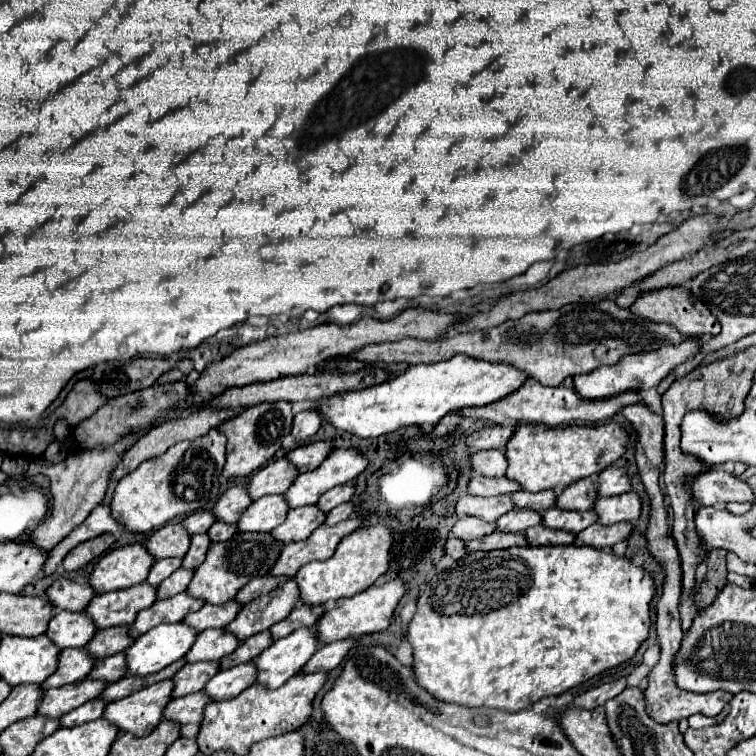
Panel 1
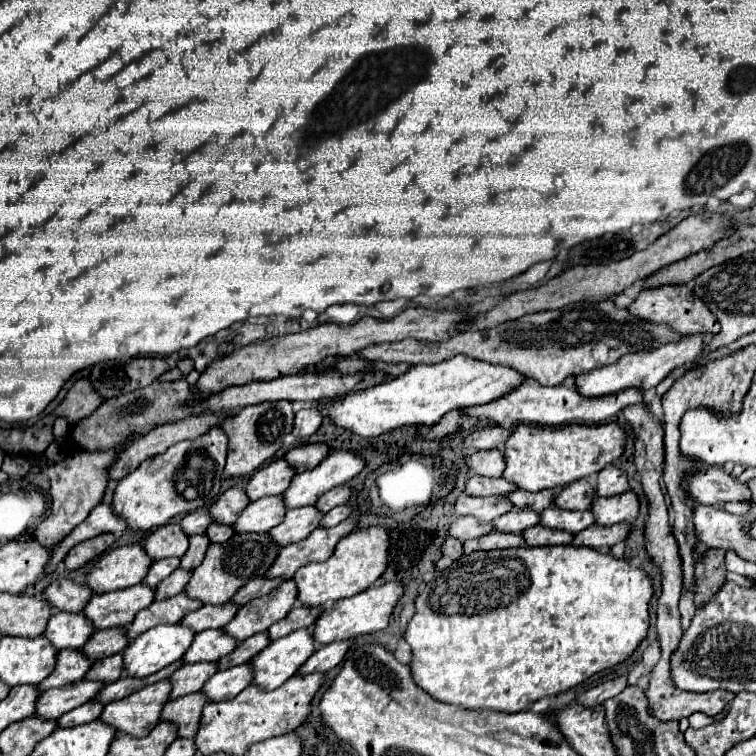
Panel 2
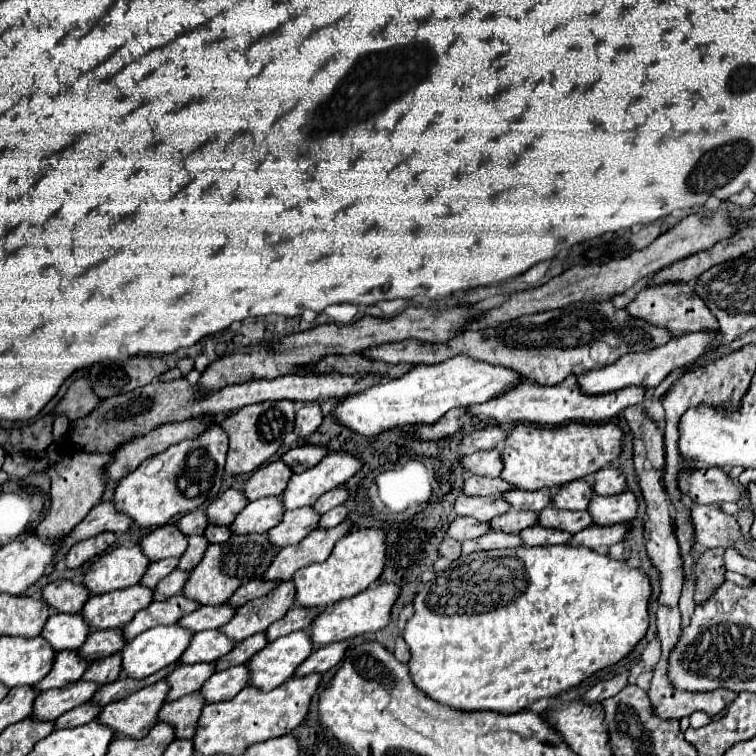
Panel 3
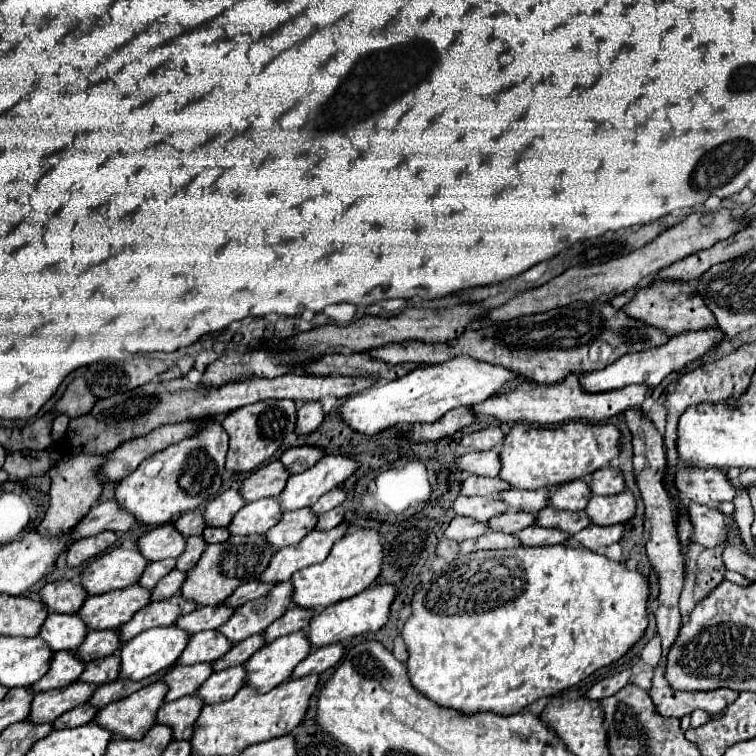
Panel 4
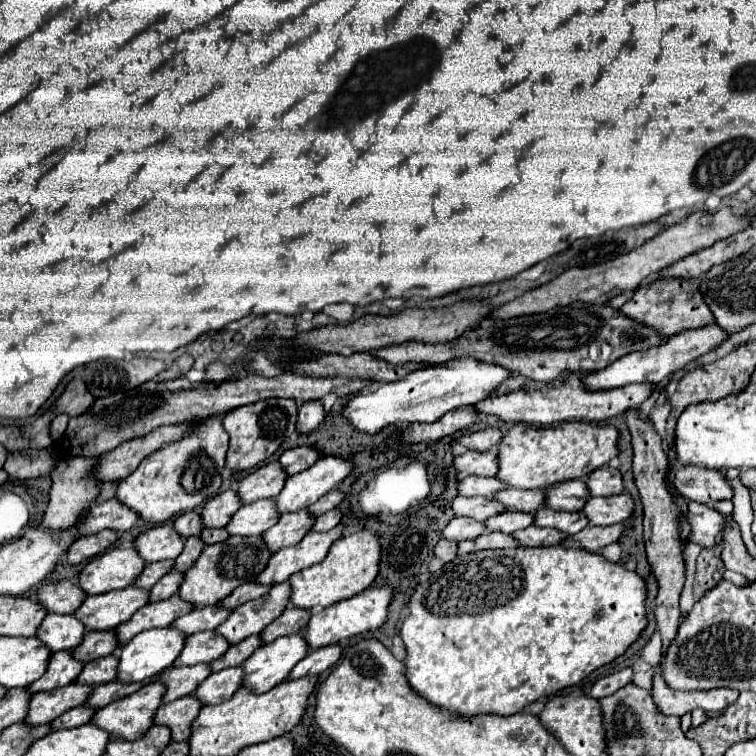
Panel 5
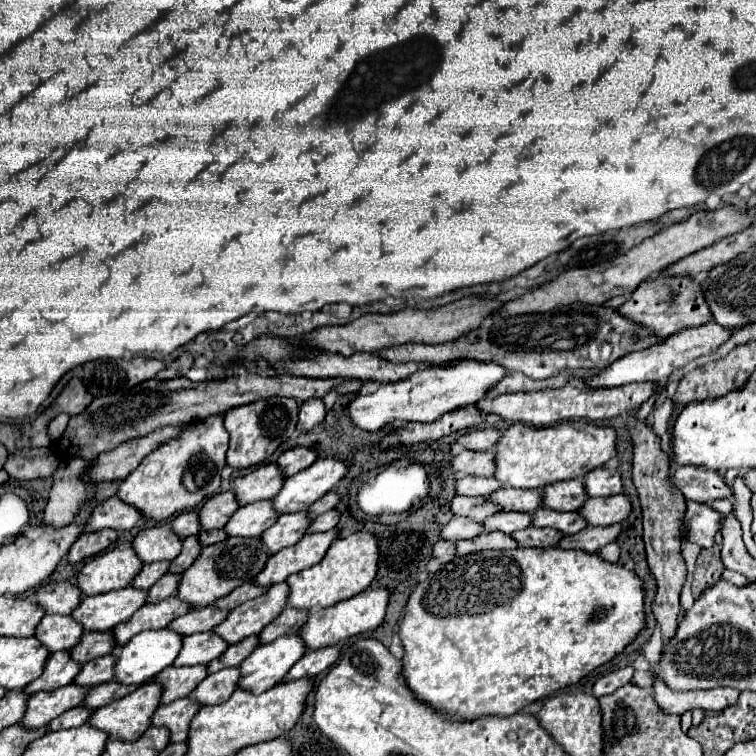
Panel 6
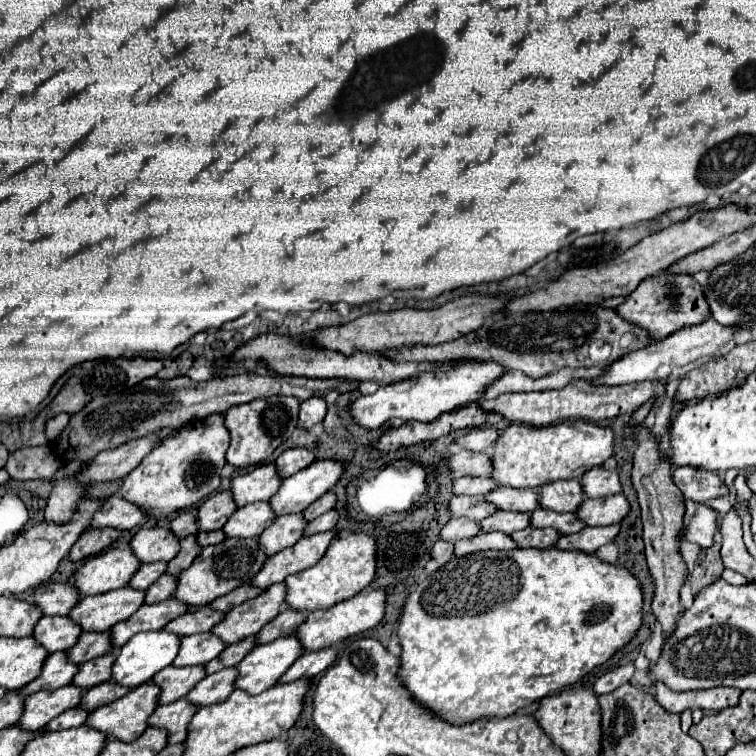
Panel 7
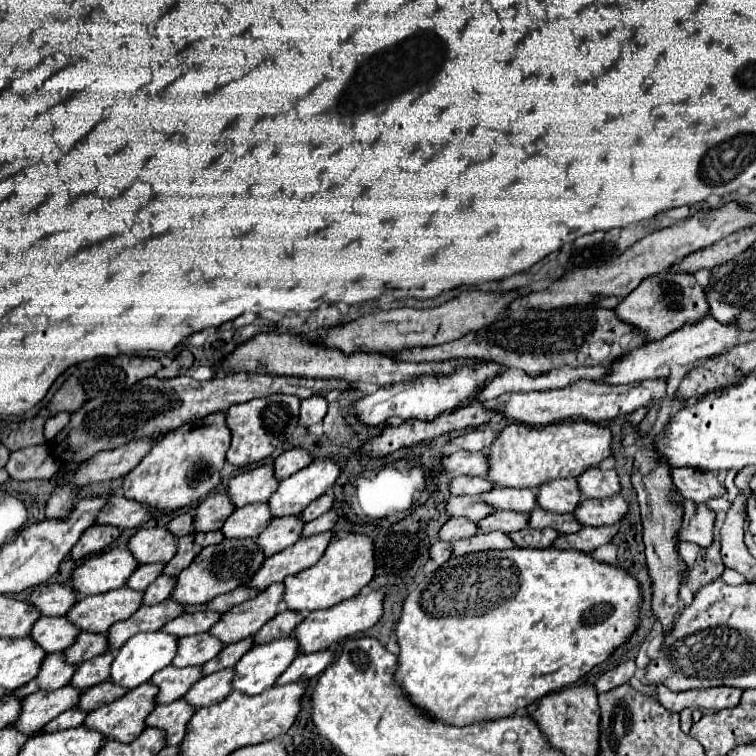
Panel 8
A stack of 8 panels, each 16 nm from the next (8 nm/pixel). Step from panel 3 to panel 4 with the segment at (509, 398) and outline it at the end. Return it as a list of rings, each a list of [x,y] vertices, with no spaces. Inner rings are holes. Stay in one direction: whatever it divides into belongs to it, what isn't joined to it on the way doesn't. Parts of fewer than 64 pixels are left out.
[[[576,374],[568,376],[560,386],[540,386],[540,388],[530,388],[522,384],[518,390],[492,396],[492,400],[484,400],[472,410],[476,414],[486,414],[486,416],[496,416],[500,422],[528,422],[536,426],[552,426],[560,422],[570,422],[570,420],[582,420],[582,422],[604,422],[612,416],[618,416],[626,412],[628,408],[638,408],[650,394],[652,388],[644,388],[644,384],[630,384],[628,388],[620,388],[616,392],[584,392],[580,388],[580,380]]]

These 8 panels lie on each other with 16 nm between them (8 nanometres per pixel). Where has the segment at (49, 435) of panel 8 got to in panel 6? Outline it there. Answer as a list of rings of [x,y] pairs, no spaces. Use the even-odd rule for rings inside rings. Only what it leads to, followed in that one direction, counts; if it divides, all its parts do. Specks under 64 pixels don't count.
[[[60,414],[60,416],[56,416],[54,420],[50,420],[50,422],[48,422],[48,438],[50,438],[50,440],[58,440],[60,434],[64,432],[64,428],[68,426],[68,420],[70,420],[68,414]]]

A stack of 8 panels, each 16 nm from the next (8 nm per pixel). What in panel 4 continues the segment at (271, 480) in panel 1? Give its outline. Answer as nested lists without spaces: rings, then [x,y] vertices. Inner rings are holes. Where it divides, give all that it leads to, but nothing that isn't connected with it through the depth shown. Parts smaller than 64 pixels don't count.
[[[276,460],[276,462],[264,464],[264,466],[256,468],[252,474],[248,474],[240,482],[238,492],[246,504],[260,500],[260,498],[272,498],[272,496],[278,496],[282,492],[288,476],[290,474],[286,472],[286,468]]]

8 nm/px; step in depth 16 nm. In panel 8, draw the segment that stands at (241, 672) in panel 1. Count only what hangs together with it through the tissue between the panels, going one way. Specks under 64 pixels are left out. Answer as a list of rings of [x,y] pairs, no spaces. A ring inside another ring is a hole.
[[[224,668],[216,674],[204,676],[202,680],[198,680],[186,694],[182,700],[186,700],[188,704],[192,704],[192,708],[202,708],[202,706],[212,706],[218,704],[220,700],[224,700],[230,694],[230,680],[232,680],[232,668]]]

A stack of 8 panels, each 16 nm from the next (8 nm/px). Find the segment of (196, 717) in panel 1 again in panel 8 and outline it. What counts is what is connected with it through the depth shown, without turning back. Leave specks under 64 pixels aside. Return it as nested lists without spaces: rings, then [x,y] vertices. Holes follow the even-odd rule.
[[[176,700],[176,702],[166,704],[166,706],[156,706],[150,712],[146,726],[164,730],[166,732],[166,738],[164,738],[166,746],[180,744],[180,740],[184,738],[184,728],[194,712],[196,710],[192,706],[188,706],[184,700]]]

